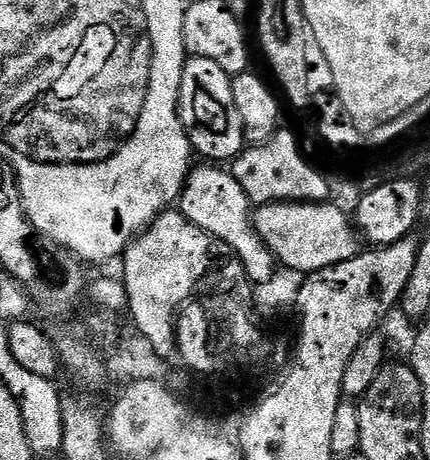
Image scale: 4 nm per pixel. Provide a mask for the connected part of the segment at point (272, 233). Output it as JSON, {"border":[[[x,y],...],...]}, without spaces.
{"border":[[[280,201],[258,205],[252,211],[253,228],[282,267],[298,270],[301,276],[331,268],[351,260],[359,253],[359,234],[348,213],[344,214],[332,201]]]}

